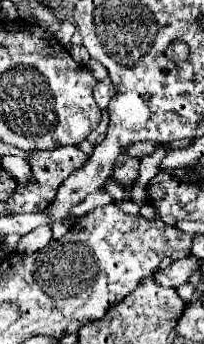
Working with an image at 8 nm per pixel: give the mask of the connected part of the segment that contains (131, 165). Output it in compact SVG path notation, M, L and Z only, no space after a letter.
M126 154L117 157L117 161L113 163L113 177L115 181L119 181L123 189L127 189L139 175L139 161L131 159Z

